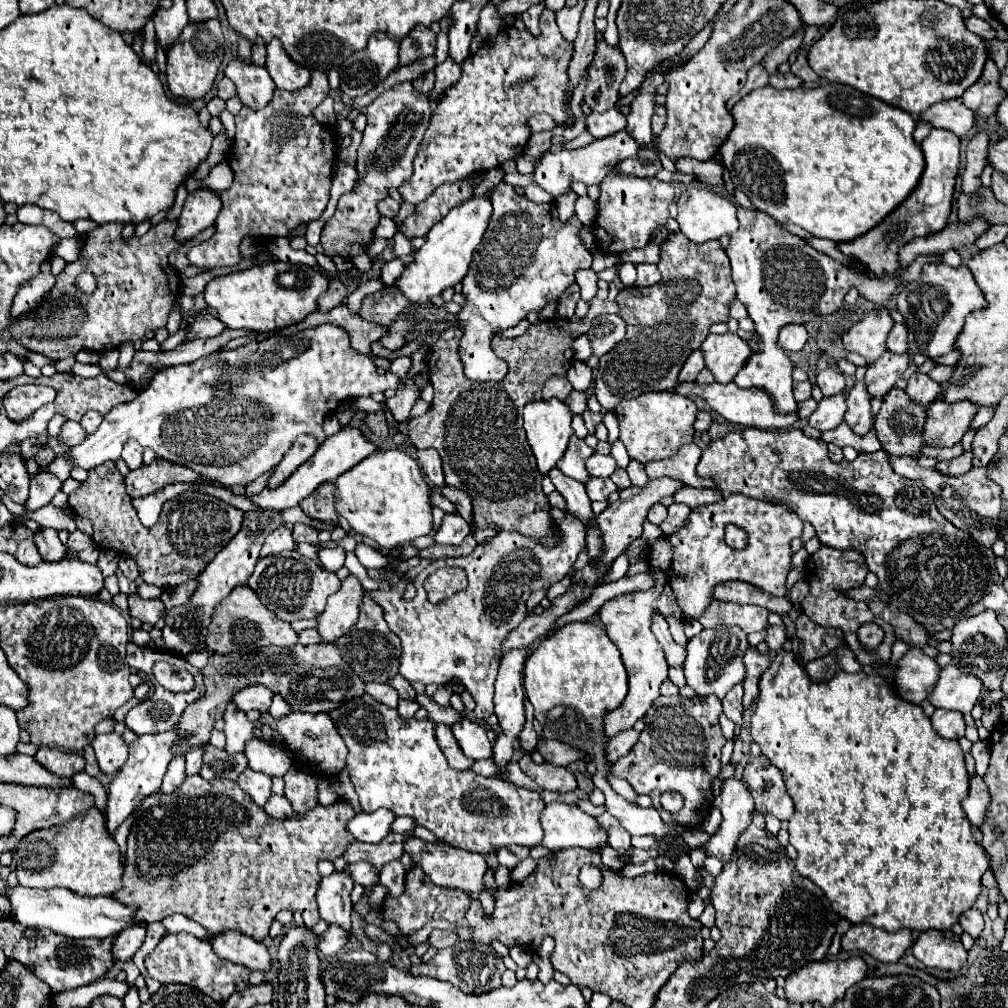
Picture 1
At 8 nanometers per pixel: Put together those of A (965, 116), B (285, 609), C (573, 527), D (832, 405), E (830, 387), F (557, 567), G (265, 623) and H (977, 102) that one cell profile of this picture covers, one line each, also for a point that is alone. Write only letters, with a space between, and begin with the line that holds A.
A
B
C F
D
E
G
H

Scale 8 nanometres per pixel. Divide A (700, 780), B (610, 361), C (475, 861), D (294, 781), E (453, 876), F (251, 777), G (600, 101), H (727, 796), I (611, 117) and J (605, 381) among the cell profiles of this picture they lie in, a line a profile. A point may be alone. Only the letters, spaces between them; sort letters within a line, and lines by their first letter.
A
B J
C E
D
F
G
H
I

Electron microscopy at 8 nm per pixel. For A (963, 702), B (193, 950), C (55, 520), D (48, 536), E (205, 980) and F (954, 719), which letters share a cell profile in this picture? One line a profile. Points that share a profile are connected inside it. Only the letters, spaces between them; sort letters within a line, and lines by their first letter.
A
B E
C
D
F

